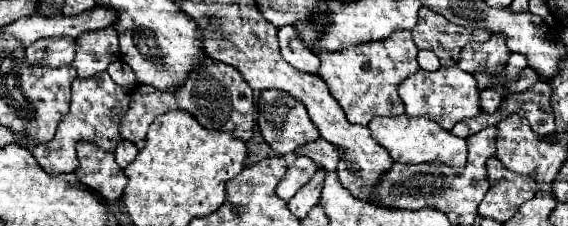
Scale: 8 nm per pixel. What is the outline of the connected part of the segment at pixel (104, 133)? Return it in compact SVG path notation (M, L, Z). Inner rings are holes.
M100 72L98 76L92 76L88 80L74 80L72 84L72 104L70 112L60 120L54 138L44 146L28 146L32 156L38 160L38 164L48 174L66 174L74 172L78 168L76 160L76 144L80 140L92 140L104 150L114 150L118 142L122 140L118 136L118 124L122 116L126 114L126 108L130 104L130 92L122 86L114 84L108 72Z

